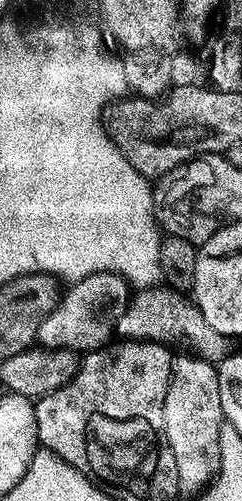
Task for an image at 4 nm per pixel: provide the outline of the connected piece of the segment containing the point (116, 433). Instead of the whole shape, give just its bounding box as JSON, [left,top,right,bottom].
[36,340,174,471]

